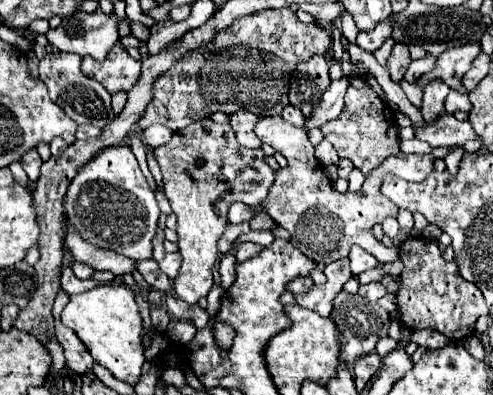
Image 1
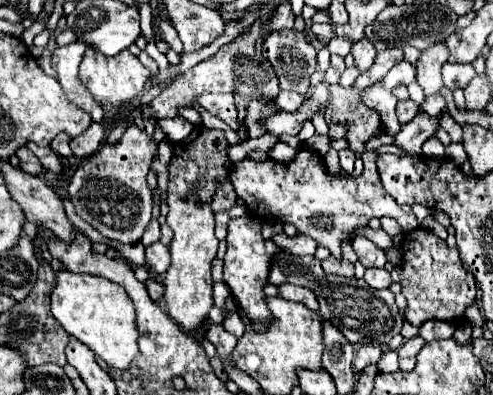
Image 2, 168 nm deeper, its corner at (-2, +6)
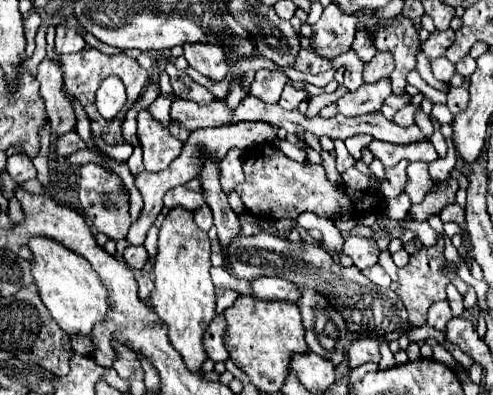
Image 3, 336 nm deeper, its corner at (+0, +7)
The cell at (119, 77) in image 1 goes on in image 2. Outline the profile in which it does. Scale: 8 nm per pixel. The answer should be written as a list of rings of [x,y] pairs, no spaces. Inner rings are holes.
[[[89,48],[83,54],[81,66],[79,66],[79,80],[91,92],[95,102],[103,104],[103,122],[105,124],[113,124],[115,122],[117,114],[121,112],[123,102],[133,100],[133,98],[137,98],[143,92],[145,82],[149,80],[149,76],[151,76],[149,70],[129,50],[123,50],[121,54],[107,58],[103,54],[95,54],[95,50]]]

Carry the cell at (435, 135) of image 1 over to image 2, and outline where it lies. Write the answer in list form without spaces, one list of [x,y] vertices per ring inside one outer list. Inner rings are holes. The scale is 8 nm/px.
[[[417,114],[409,124],[403,124],[401,130],[395,134],[393,146],[401,148],[405,154],[411,156],[421,156],[421,146],[427,138],[435,136],[435,126],[437,126],[437,118],[427,118],[425,114]]]

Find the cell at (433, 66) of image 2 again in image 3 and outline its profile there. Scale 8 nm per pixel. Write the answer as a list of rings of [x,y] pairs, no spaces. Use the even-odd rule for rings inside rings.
[[[447,29],[447,31],[435,31],[429,35],[429,39],[423,43],[423,53],[429,57],[429,59],[437,59],[441,55],[445,55],[445,51],[453,45],[453,39],[455,39],[455,33],[453,29]]]

